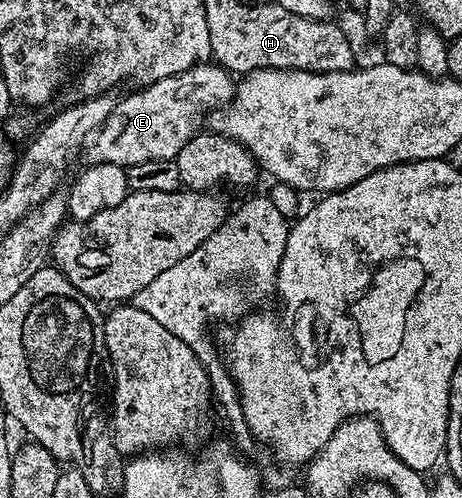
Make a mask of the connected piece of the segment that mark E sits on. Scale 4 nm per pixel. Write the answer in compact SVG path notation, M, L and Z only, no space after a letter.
M217 62L197 64L195 68L189 68L175 76L160 78L139 87L142 88L139 92L124 97L122 101L119 99L108 114L108 118L98 127L98 131L89 137L84 148L85 163L115 164L128 169L136 166L136 162L148 162L155 158L176 159L182 147L193 136L198 135L211 111L229 104L230 99L234 97L235 87L235 77Z

